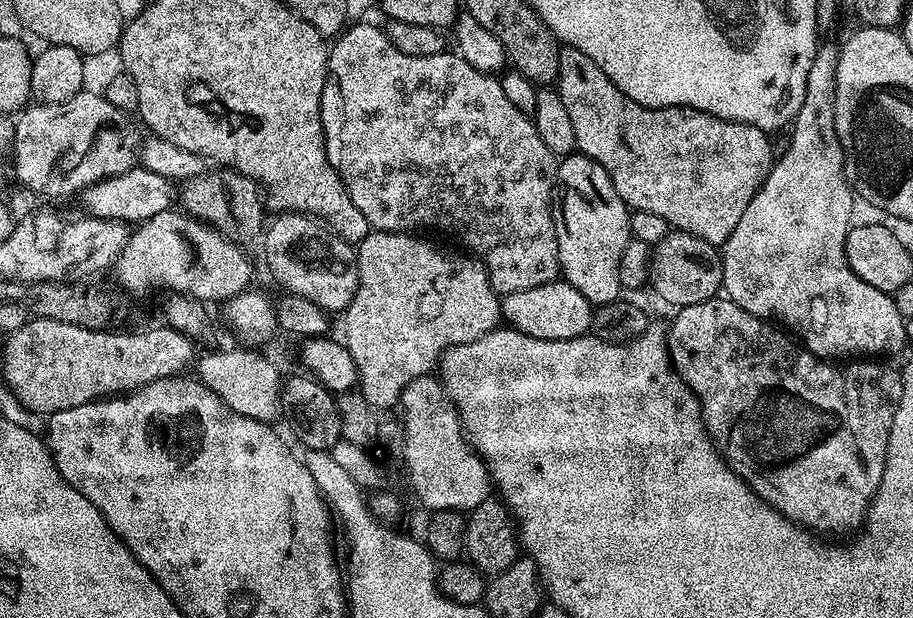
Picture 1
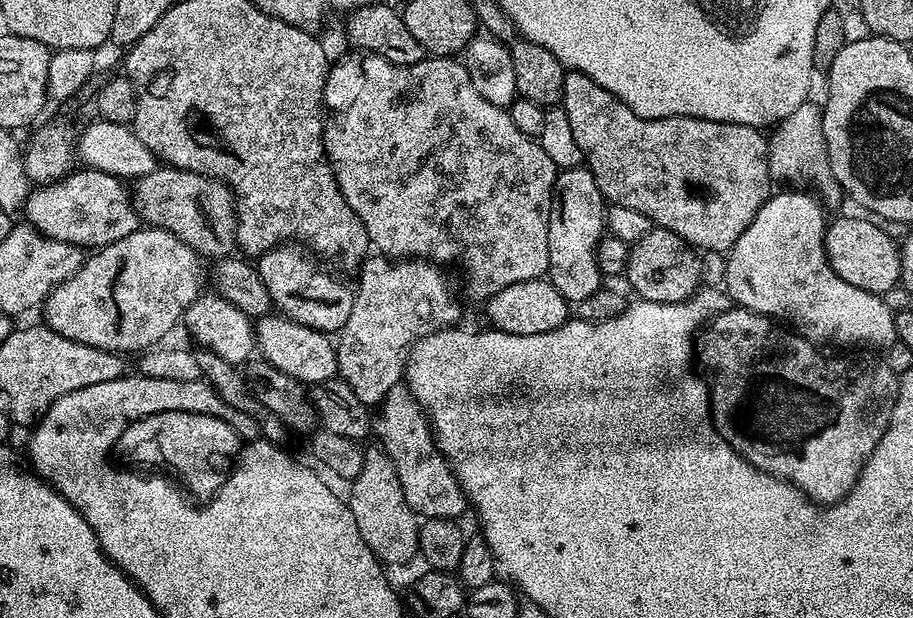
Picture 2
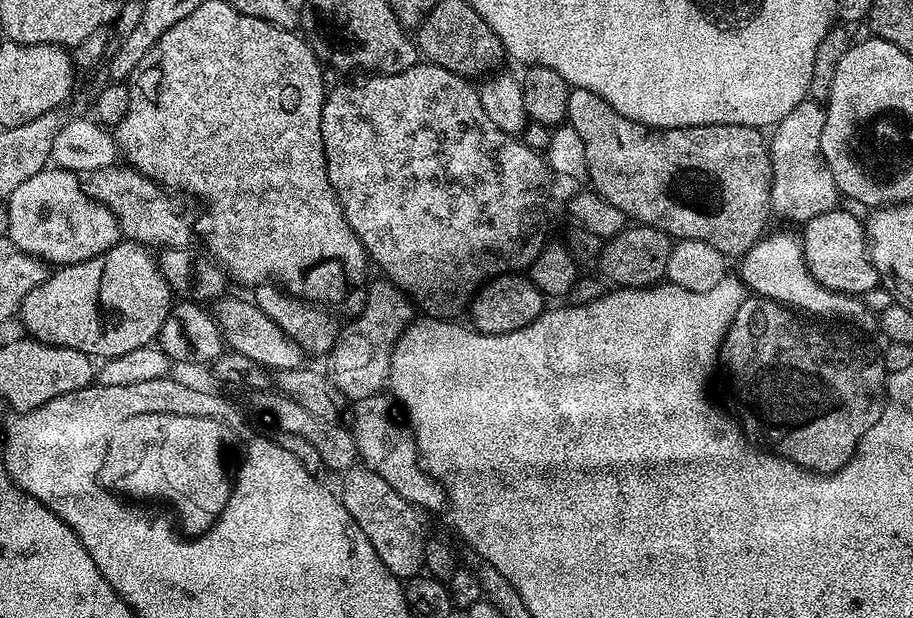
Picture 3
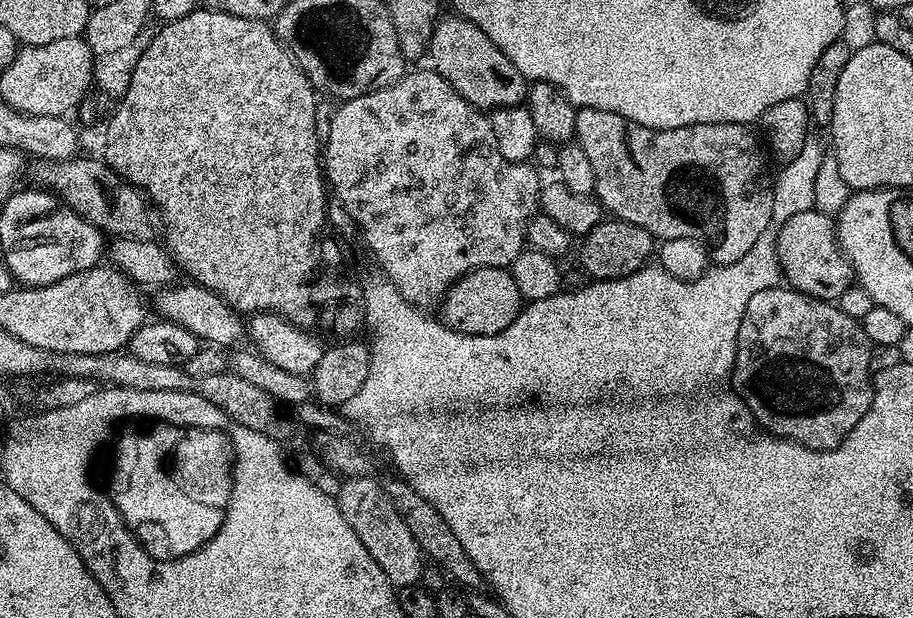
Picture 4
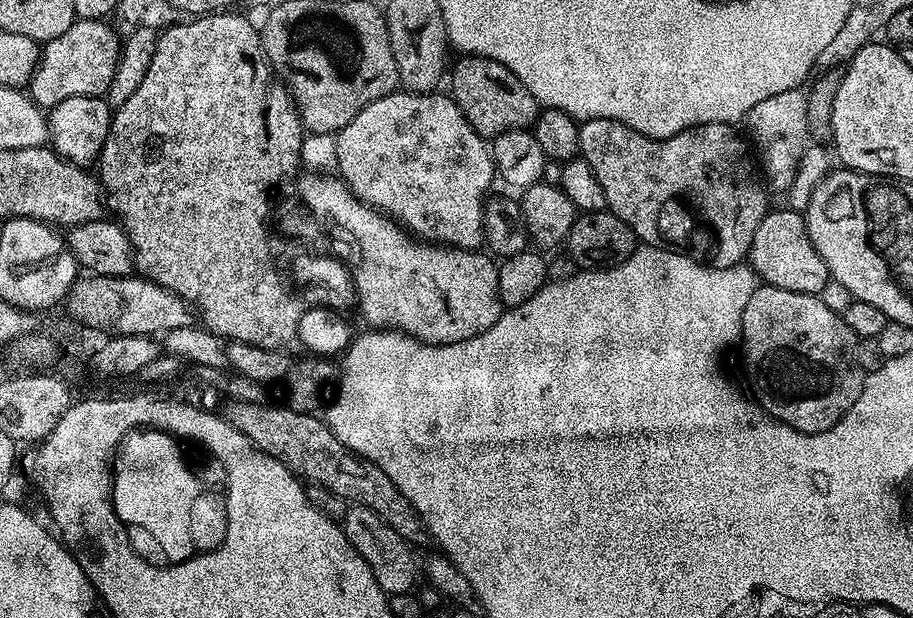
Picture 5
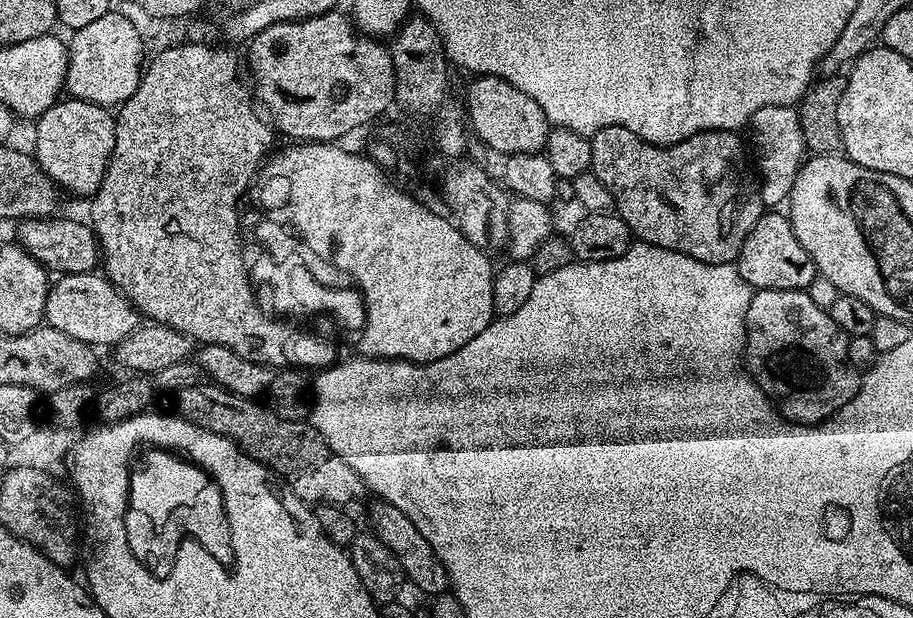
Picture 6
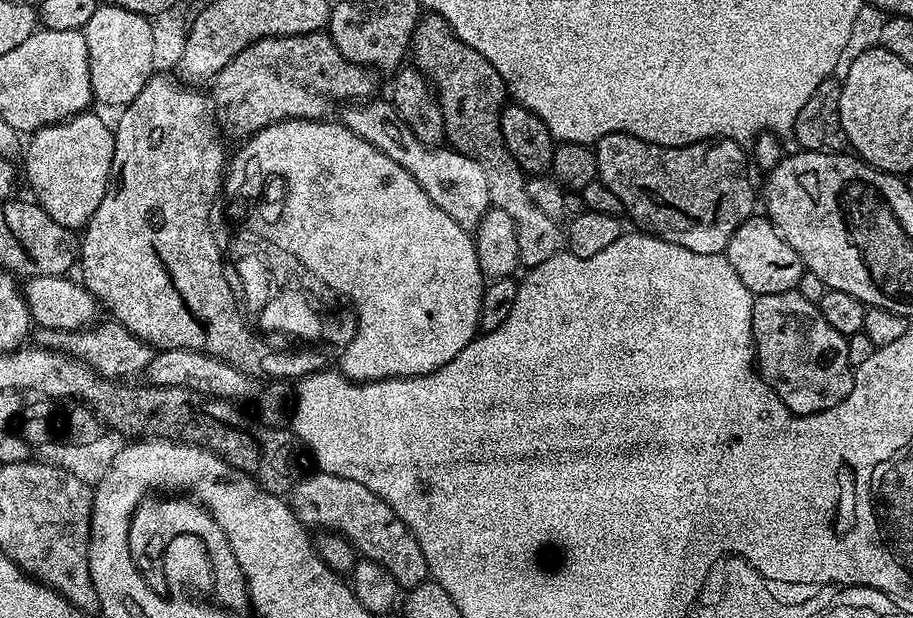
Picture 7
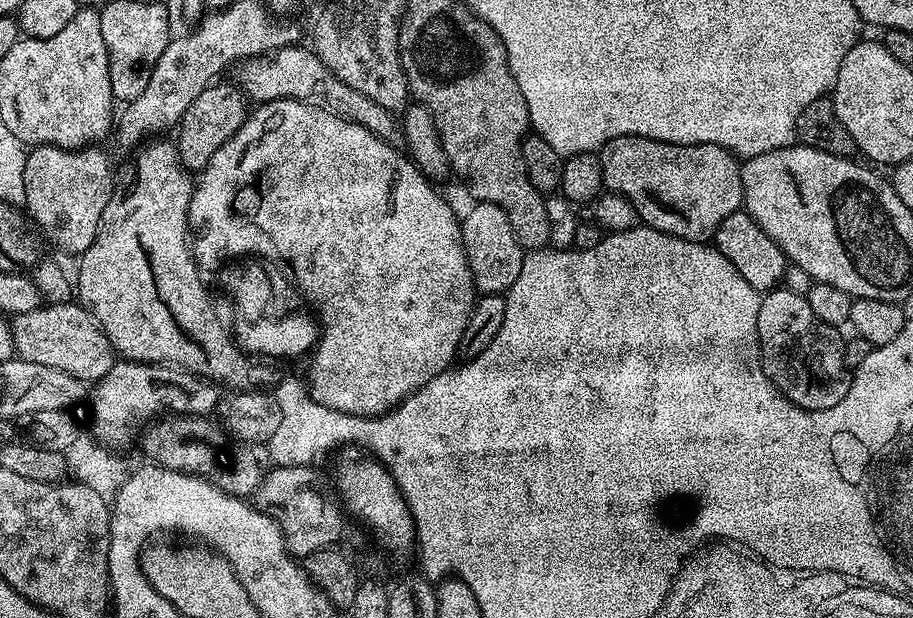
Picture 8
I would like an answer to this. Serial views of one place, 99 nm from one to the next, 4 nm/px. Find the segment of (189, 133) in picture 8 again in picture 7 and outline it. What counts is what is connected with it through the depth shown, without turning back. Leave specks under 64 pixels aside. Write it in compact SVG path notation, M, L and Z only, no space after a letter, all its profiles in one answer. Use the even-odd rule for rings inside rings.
M321 30L318 32L311 32L305 36L271 36L270 38L262 38L250 46L246 46L246 50L242 50L242 54L238 54L234 57L234 59L231 60L221 72L219 72L216 79L211 81L210 84L210 89L212 88L212 92L210 91L210 103L218 121L218 127L225 137L240 136L239 138L247 138L251 136L252 133L262 130L271 124L282 122L283 120L323 120L329 115L327 113L328 107L330 107L335 100L348 100L344 102L367 101L369 97L375 93L372 91L376 88L376 80L371 76L371 74L373 75L365 65L355 64L346 58L342 58L338 46L334 46L332 37L328 35L327 31Z

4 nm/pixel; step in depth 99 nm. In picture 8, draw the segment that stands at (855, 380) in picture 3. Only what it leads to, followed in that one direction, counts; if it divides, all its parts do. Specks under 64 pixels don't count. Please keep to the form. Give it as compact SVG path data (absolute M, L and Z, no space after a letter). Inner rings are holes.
M777 286L761 299L758 306L758 338L760 339L760 365L771 380L772 385L784 395L797 409L806 412L826 410L830 406L838 406L852 385L853 373L843 362L845 341L841 333L831 328L814 310L810 310L807 296L794 294L790 289Z

